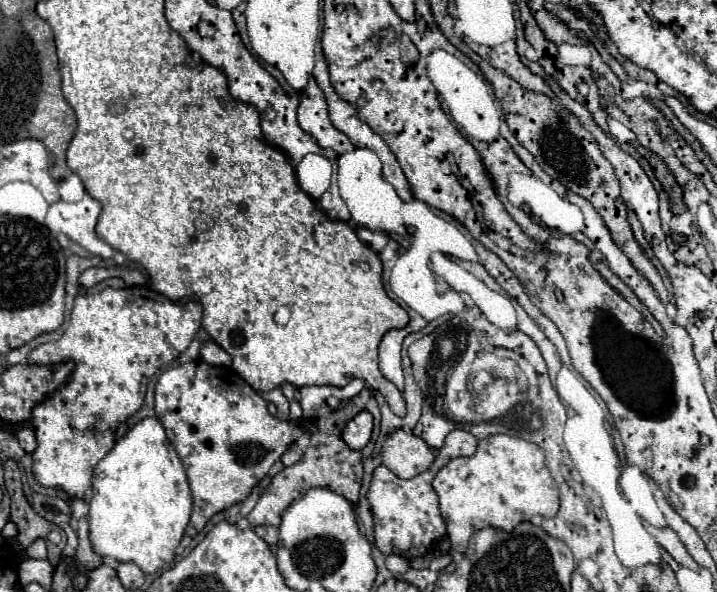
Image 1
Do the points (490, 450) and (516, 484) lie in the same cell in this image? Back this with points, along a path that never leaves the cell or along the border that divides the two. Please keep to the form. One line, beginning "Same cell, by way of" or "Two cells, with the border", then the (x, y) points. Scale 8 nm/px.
Same cell, by way of (502, 462)

